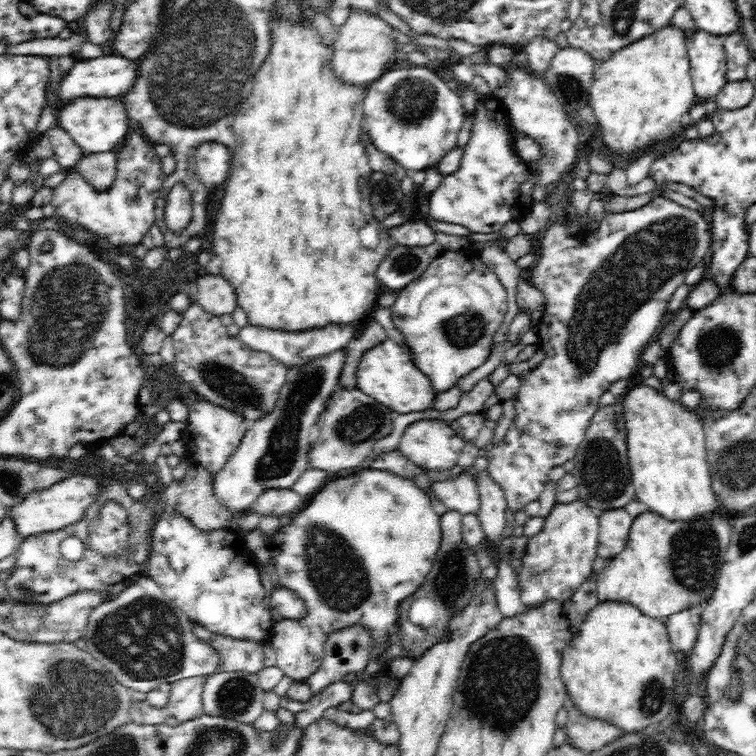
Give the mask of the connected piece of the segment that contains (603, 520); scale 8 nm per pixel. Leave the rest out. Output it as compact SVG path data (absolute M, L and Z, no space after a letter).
M614 508L598 515L599 547L597 555L614 558L626 546L635 518L622 508Z

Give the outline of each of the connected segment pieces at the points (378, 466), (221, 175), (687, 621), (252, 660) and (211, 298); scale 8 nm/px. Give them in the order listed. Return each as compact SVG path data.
M398 448L378 455L370 462L369 469L382 470L400 478L408 479L424 491L430 490L430 482L433 482L424 469L407 460Z
M219 143L202 144L194 152L195 171L202 186L222 184L230 172L230 148Z
M701 608L678 612L663 620L670 644L675 651L689 653L695 645L701 625Z
M192 622L190 629L192 629L194 636L208 643L210 647L214 647L220 657L218 670L222 672L244 671L254 674L264 667L262 644L216 634L196 622Z
M199 275L198 305L210 315L230 314L238 306L234 287L218 275Z

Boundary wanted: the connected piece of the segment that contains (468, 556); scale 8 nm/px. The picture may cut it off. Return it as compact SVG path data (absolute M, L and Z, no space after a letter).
M449 510L441 516L442 540L436 560L422 586L401 609L399 620L401 643L417 656L422 656L435 644L449 640L449 636L446 636L449 618L468 608L477 582L481 578L482 568L478 564L474 547L466 544L462 536L462 515L456 510Z

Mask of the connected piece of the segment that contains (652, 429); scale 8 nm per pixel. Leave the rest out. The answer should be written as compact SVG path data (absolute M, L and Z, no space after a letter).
M643 382L630 389L620 400L624 407L627 430L627 455L634 485L635 498L647 506L648 511L669 521L691 521L720 514L719 496L712 488L712 476L707 459L703 419L695 410L673 402Z

